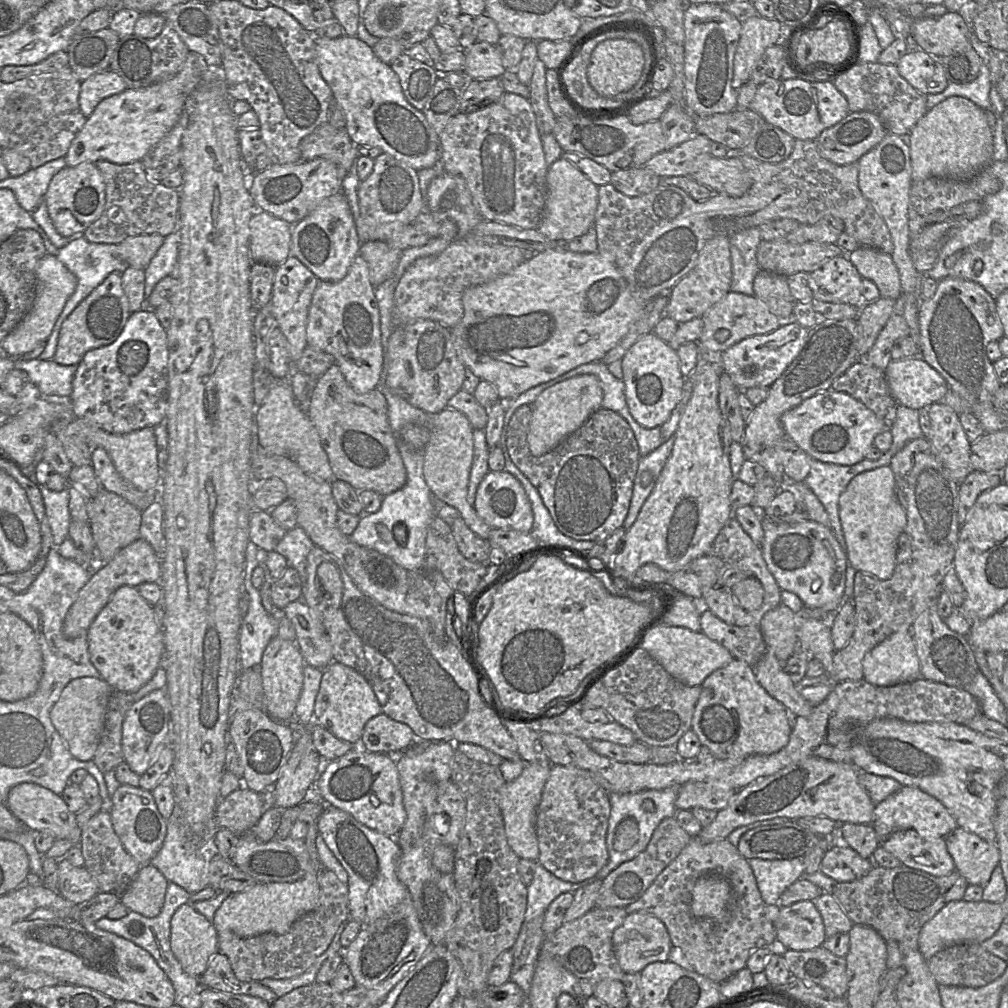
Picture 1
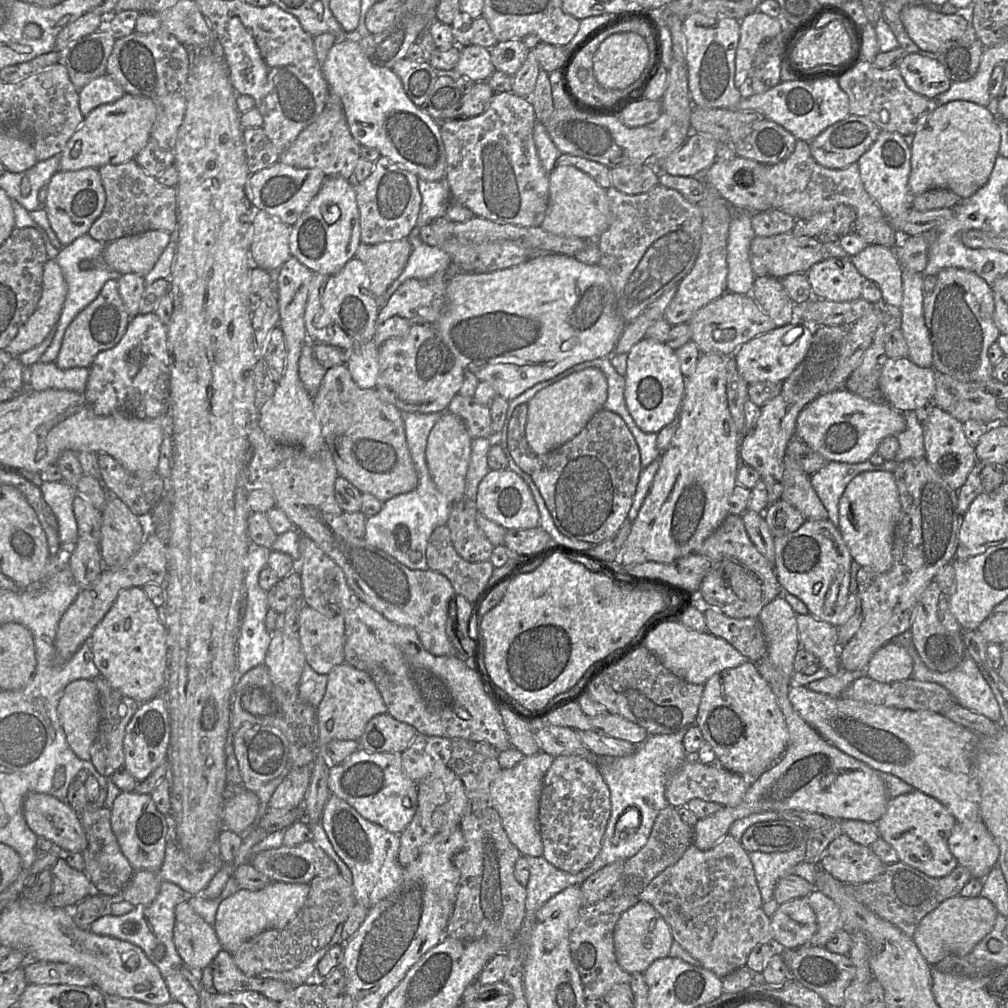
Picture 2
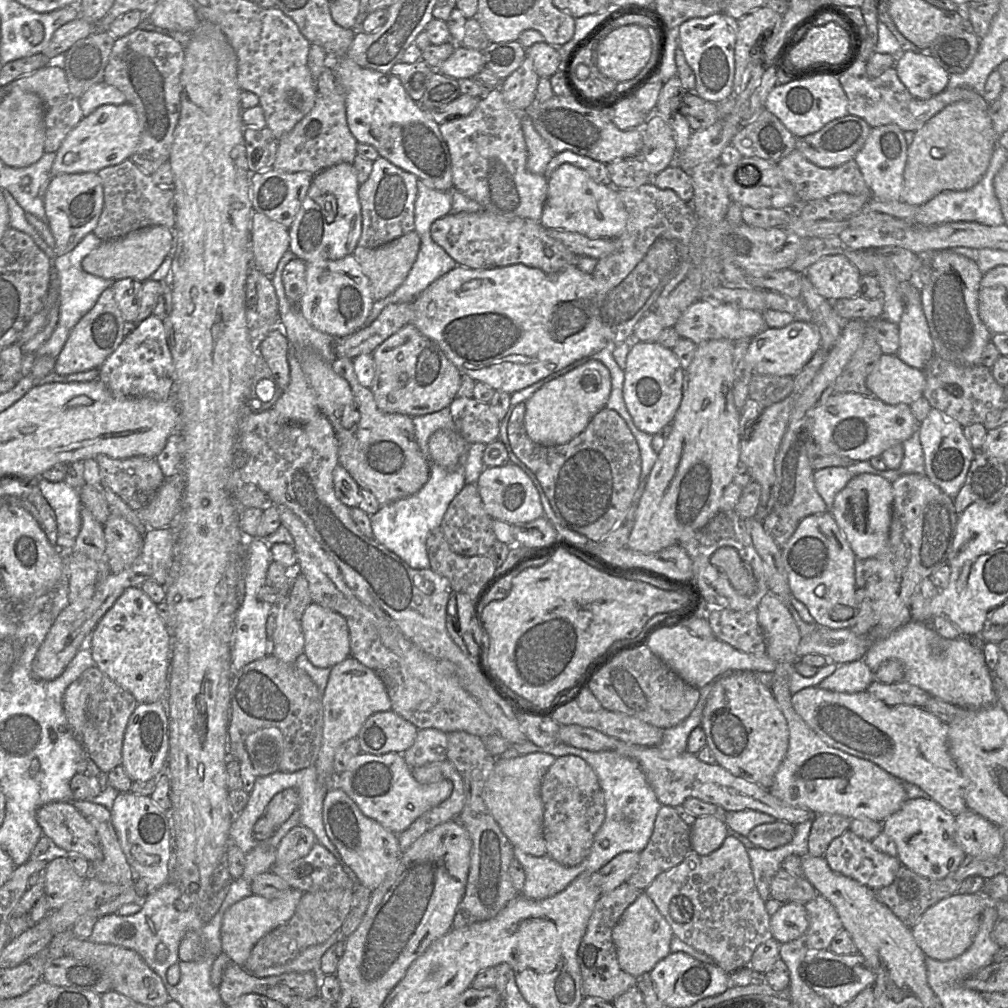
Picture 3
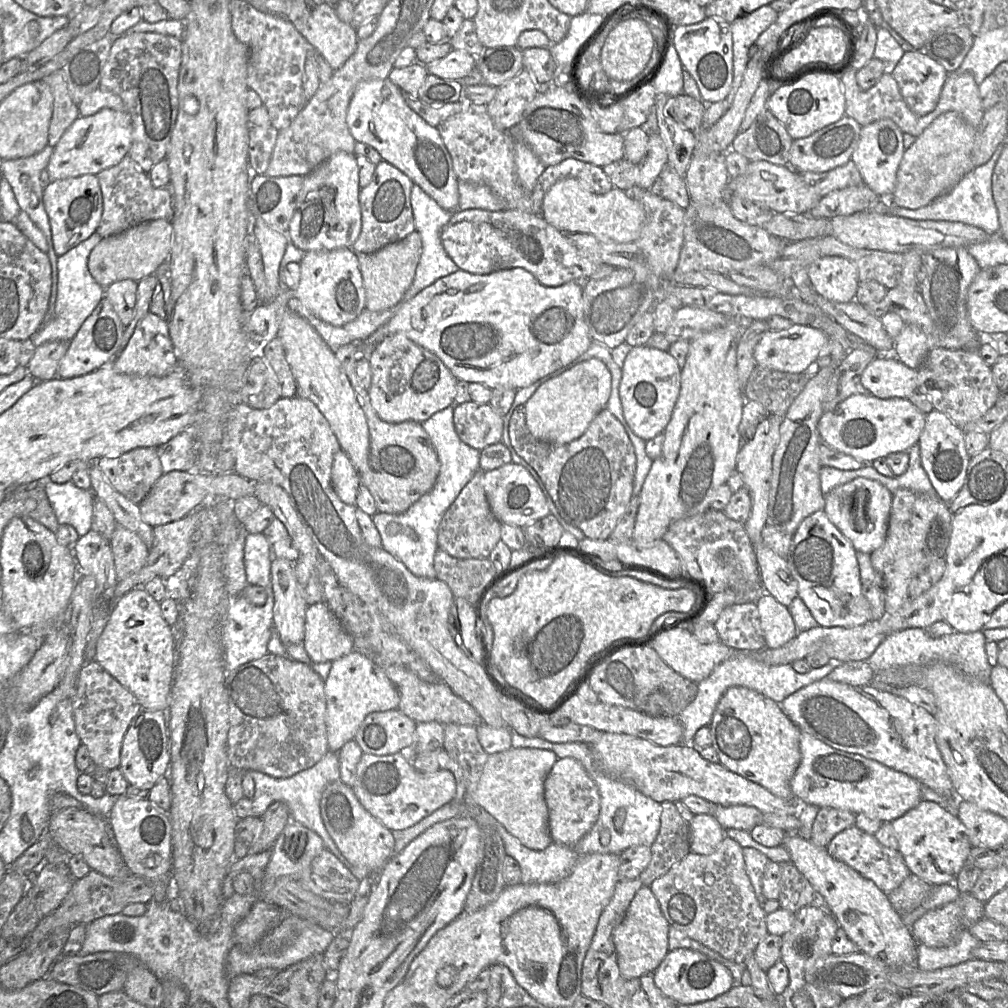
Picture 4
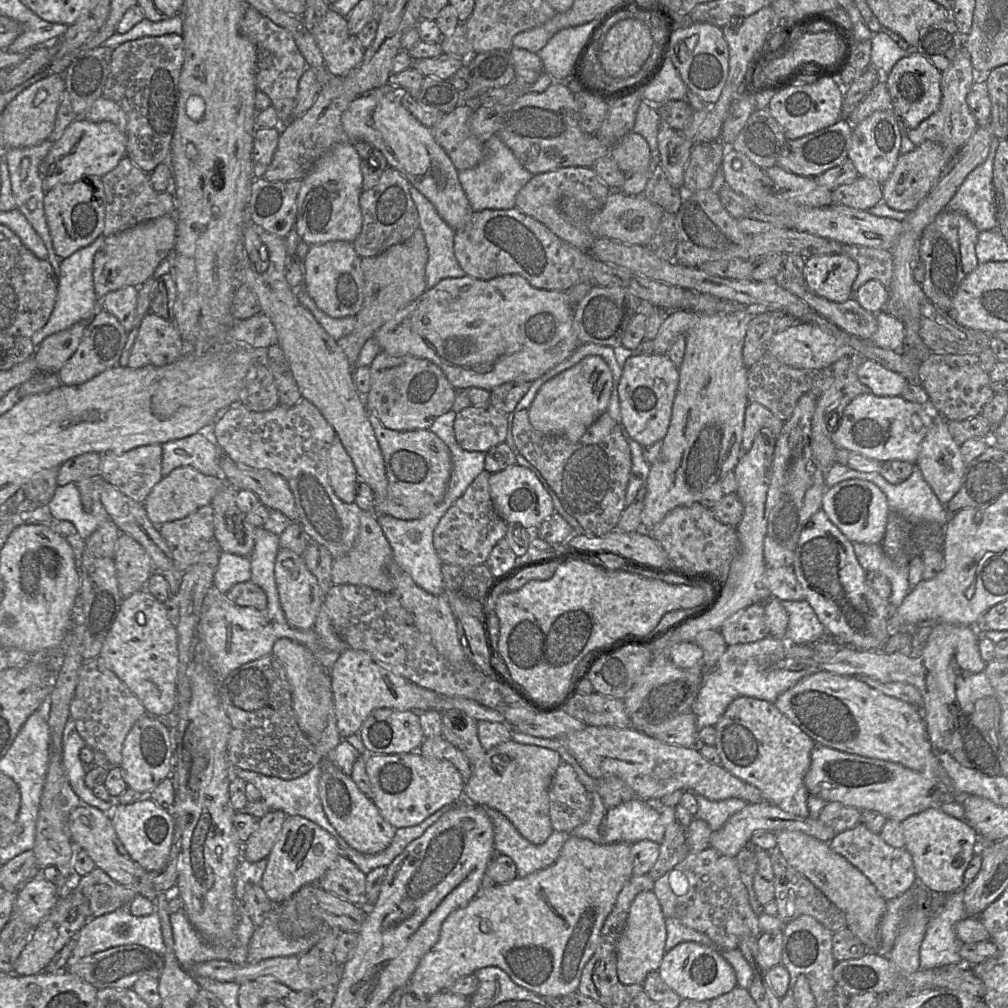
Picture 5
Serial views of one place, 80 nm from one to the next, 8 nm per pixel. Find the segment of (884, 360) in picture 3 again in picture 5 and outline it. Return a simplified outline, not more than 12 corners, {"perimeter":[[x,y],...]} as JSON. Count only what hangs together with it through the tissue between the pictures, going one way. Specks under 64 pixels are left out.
{"perimeter":[[872,359],[857,370],[876,396],[899,396],[908,381]]}

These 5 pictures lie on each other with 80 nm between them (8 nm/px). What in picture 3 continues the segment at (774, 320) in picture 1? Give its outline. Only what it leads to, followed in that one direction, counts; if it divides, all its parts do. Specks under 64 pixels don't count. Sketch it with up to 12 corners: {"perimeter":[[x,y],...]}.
{"perimeter":[[698,300],[673,326],[696,345],[752,338],[763,314]]}

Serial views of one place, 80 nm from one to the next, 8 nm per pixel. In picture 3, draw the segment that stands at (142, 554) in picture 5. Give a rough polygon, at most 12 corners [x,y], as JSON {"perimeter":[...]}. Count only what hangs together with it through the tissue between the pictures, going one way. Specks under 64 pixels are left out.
{"perimeter":[[111,512],[103,525],[111,573],[139,556],[143,535]]}

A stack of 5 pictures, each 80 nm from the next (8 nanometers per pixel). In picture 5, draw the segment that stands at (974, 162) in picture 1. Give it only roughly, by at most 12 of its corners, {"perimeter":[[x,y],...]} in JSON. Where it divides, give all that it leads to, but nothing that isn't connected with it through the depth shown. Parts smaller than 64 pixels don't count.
{"perimeter":[[925,141],[900,155],[883,201],[913,210],[938,183],[949,153]]}

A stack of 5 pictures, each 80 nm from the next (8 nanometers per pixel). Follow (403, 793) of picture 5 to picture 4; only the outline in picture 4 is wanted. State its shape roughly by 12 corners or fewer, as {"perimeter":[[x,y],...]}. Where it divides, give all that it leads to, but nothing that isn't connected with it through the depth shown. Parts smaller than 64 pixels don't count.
{"perimeter":[[363,753],[352,789],[396,832],[452,802],[453,773]]}

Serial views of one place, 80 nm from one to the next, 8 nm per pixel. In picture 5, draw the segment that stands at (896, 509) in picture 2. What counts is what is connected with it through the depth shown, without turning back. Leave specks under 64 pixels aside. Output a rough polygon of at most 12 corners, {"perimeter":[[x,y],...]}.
{"perimeter":[[874,483],[827,488],[822,510],[851,541],[882,542],[890,515]]}

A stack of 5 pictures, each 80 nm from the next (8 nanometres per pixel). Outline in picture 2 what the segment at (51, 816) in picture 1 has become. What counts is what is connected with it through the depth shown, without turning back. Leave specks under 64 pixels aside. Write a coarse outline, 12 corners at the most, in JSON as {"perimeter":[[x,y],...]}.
{"perimeter":[[28,794],[29,828],[59,852],[83,852],[79,812],[66,801]]}

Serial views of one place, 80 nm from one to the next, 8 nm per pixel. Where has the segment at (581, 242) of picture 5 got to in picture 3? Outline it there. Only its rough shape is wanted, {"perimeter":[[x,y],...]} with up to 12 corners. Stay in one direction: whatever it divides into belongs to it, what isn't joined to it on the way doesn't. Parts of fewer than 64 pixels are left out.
{"perimeter":[[570,151],[553,156],[547,180],[564,163],[585,170],[599,184],[612,186],[606,164]]}

